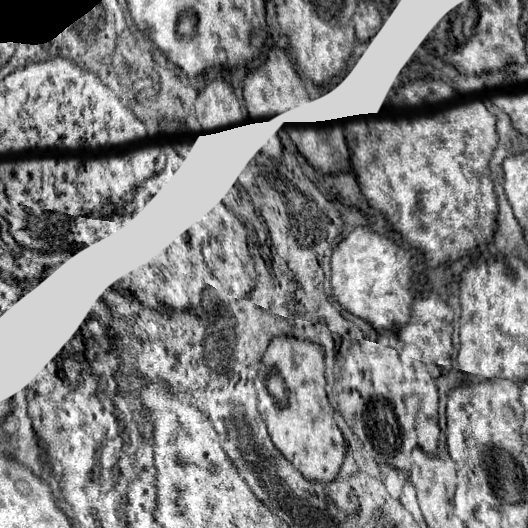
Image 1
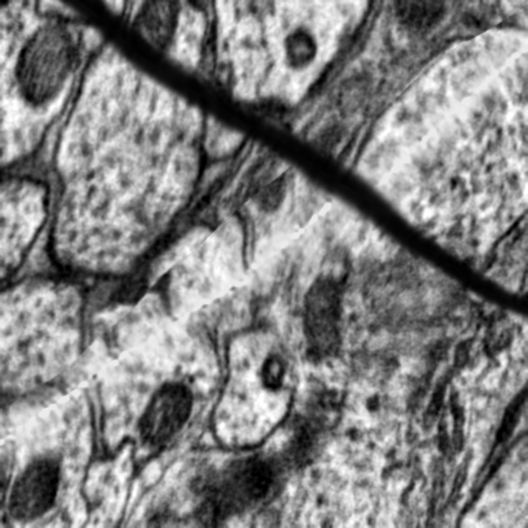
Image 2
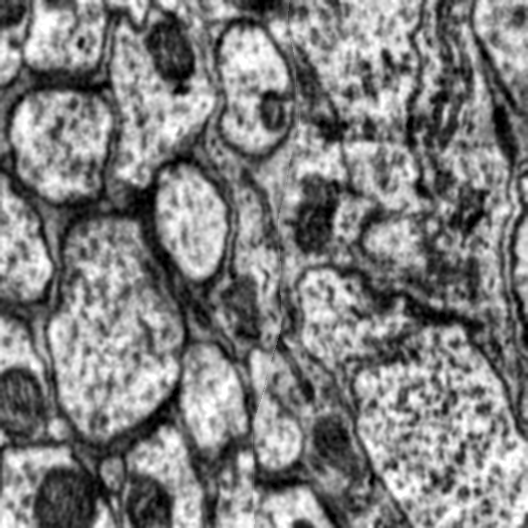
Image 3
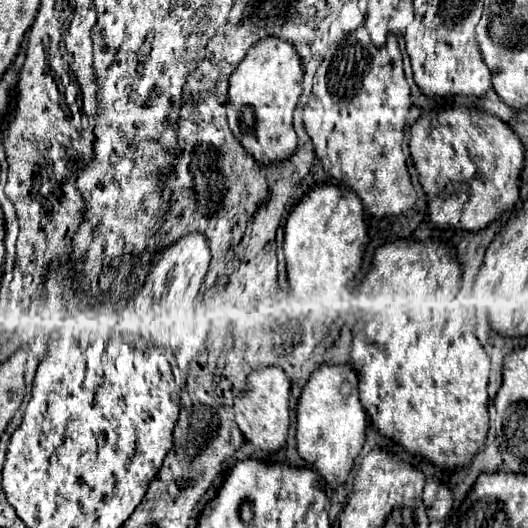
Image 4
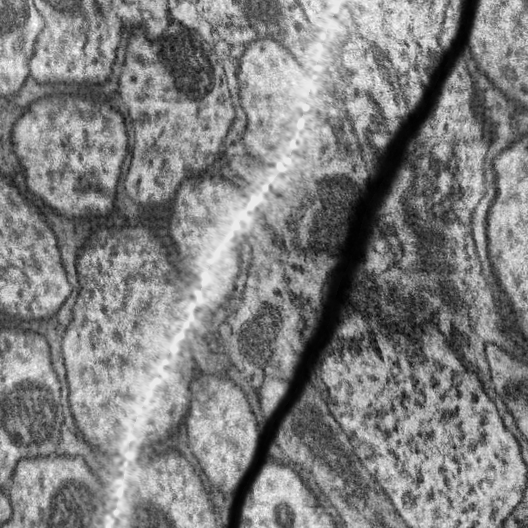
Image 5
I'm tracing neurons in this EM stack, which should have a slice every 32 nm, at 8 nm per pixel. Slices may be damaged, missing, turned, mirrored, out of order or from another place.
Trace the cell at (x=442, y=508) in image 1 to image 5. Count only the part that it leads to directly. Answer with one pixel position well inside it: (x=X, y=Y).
(x=139, y=2)

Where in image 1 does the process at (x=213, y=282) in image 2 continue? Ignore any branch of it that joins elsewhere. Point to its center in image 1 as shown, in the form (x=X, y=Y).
(x=371, y=275)

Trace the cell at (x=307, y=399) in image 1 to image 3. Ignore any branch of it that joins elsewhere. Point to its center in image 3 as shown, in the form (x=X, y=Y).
(x=256, y=85)

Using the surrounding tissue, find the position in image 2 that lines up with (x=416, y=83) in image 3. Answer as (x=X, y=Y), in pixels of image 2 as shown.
(x=416, y=452)

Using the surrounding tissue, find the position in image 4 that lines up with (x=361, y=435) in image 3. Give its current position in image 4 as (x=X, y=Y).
(x=174, y=415)

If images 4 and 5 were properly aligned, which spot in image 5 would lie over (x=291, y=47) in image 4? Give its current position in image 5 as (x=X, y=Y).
(x=248, y=48)

